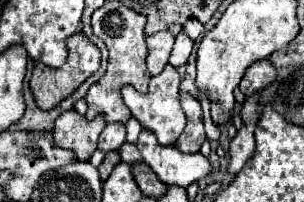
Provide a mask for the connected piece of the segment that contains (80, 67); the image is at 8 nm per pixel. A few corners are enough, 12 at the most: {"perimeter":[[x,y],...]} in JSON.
{"perimeter":[[83,32],[69,36],[61,68],[35,64],[41,110],[59,104],[99,70],[101,52]]}

